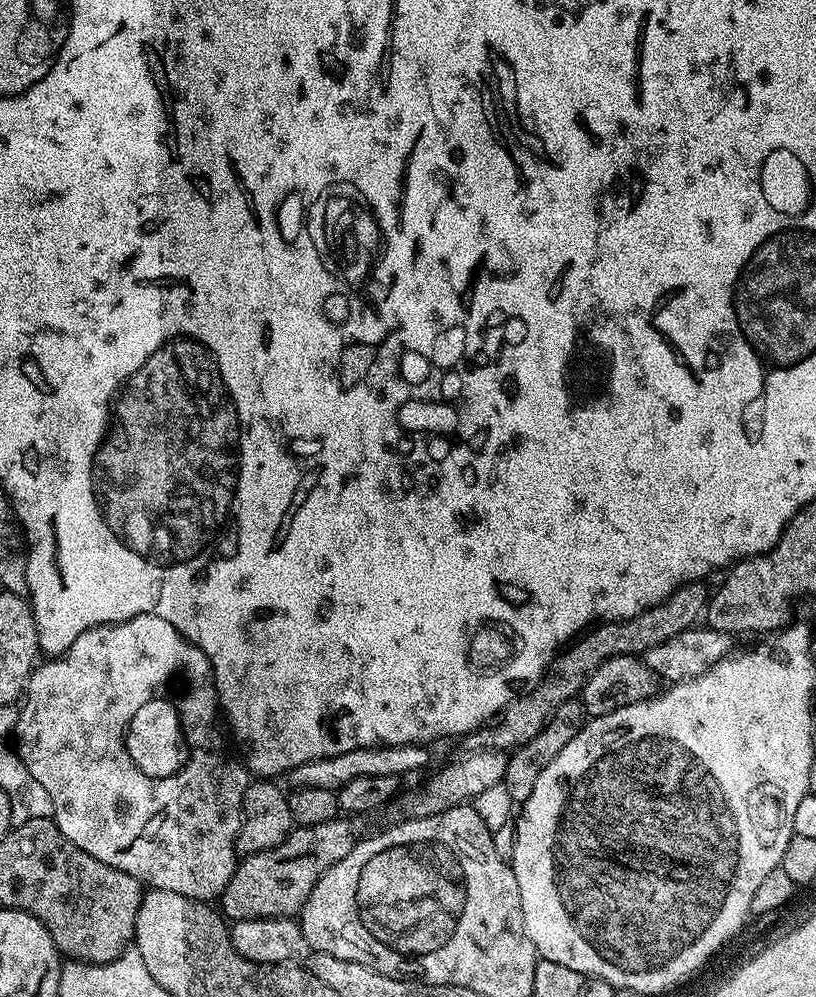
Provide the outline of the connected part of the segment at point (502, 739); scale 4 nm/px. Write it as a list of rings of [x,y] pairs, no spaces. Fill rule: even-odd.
[[[704,582],[684,584],[674,590],[674,594],[658,602],[658,606],[648,608],[634,618],[615,620],[612,624],[598,624],[583,633],[571,647],[557,655],[548,675],[539,684],[531,685],[523,694],[513,698],[495,720],[463,737],[462,744],[468,747],[469,753],[481,750],[507,753],[530,742],[530,738],[537,736],[550,722],[554,710],[558,710],[562,702],[573,699],[581,691],[600,664],[615,656],[639,657],[654,646],[662,646],[662,642],[674,638],[674,634],[682,634],[682,630],[693,627],[699,621],[696,619],[699,616],[701,619],[708,607],[710,588],[706,585]]]

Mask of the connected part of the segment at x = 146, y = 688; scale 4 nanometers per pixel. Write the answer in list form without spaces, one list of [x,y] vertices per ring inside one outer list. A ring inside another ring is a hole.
[[[138,614],[134,618],[122,621],[121,624],[106,624],[99,628],[87,628],[72,643],[70,650],[64,652],[63,656],[48,658],[43,662],[37,663],[33,667],[31,676],[28,677],[26,691],[23,693],[22,703],[19,705],[20,717],[14,729],[14,747],[16,753],[22,758],[26,770],[30,770],[30,774],[34,774],[34,778],[38,778],[38,782],[42,782],[42,790],[46,790],[46,794],[50,794],[51,819],[56,821],[58,830],[62,830],[62,834],[66,838],[70,838],[70,842],[74,842],[74,846],[78,846],[78,850],[98,858],[98,862],[106,862],[106,866],[110,866],[114,870],[122,870],[126,874],[138,878],[141,884],[149,889],[170,890],[174,894],[182,894],[191,900],[215,901],[230,882],[238,863],[236,839],[245,817],[244,792],[250,783],[250,773],[243,759],[224,745],[219,730],[208,725],[218,720],[216,685],[213,683],[212,667],[208,661],[208,655],[198,645],[190,643],[177,628],[170,626],[170,622],[166,622],[166,618],[158,618],[154,614]],[[156,697],[167,697],[176,705],[180,724],[184,728],[185,740],[191,748],[188,764],[180,772],[166,778],[147,777],[131,761],[125,740],[125,728],[137,713],[138,706],[143,706]]]

